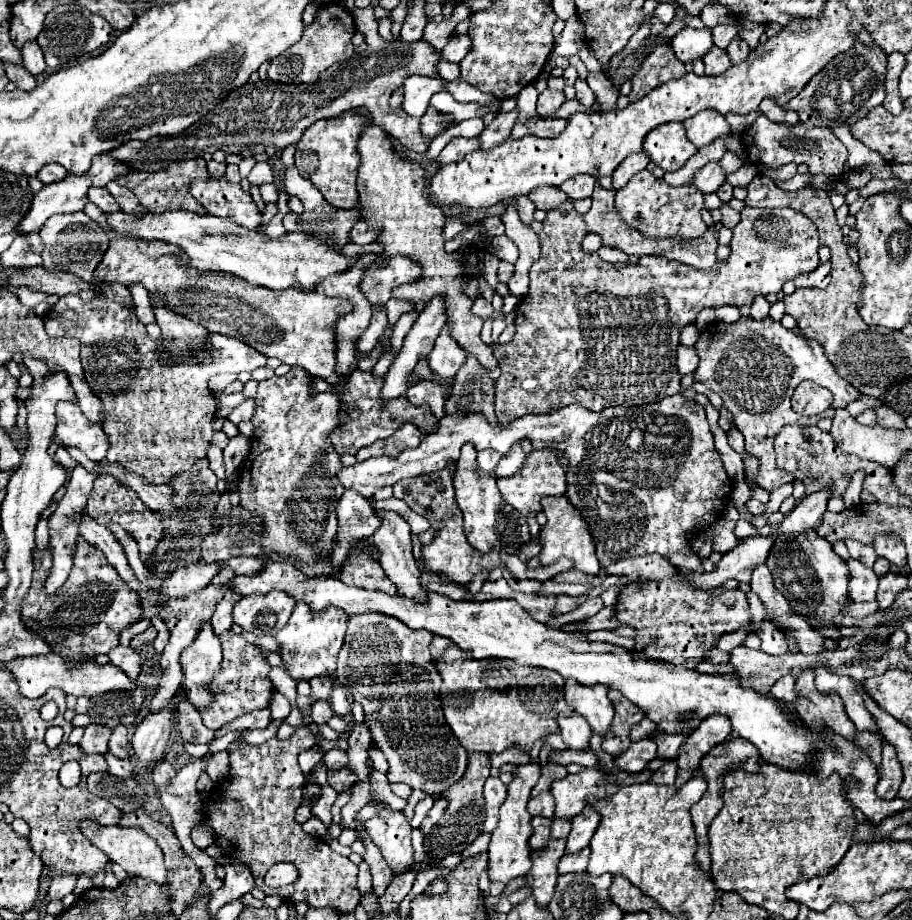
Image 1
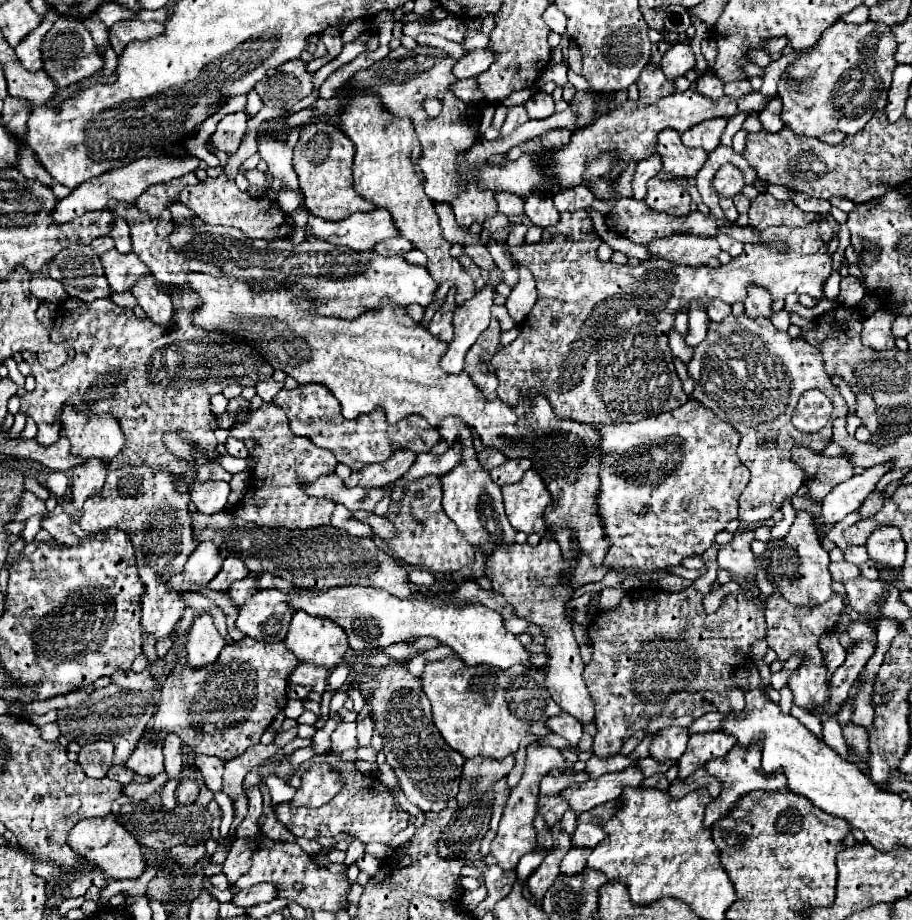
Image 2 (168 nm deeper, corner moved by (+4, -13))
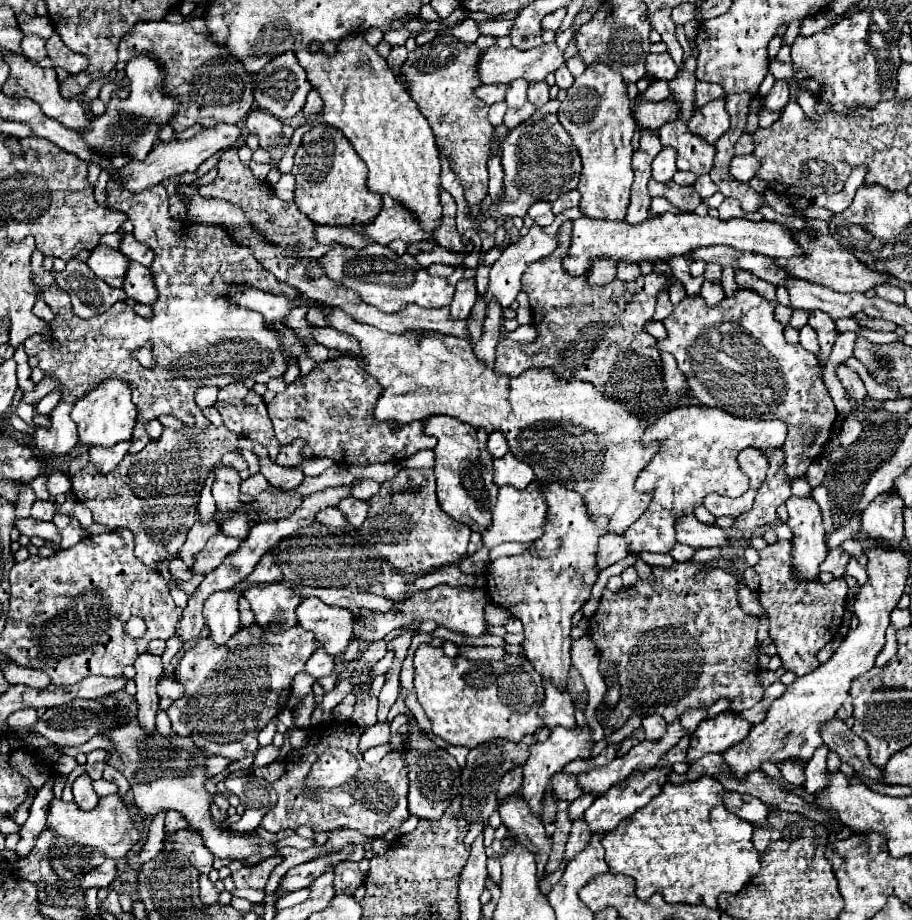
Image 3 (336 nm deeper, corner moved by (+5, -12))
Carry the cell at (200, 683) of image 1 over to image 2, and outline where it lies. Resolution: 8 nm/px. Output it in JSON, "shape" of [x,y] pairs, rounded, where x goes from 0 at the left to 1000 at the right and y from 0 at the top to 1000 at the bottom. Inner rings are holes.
{"shape":[[[221,666],[213,673],[211,684],[206,688],[204,708],[206,708],[206,723],[208,725],[224,725],[239,716],[248,695],[239,688],[235,673],[230,666]]]}

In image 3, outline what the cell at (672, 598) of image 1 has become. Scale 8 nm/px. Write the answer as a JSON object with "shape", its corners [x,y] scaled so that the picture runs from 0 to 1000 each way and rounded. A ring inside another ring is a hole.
{"shape":[[[738,613],[736,617],[716,617],[718,635],[701,630],[694,639],[683,639],[674,646],[659,650],[655,665],[646,674],[646,691],[655,700],[659,720],[657,730],[668,746],[668,726],[674,724],[679,735],[681,759],[674,770],[657,765],[655,783],[668,796],[683,791],[694,778],[707,780],[709,776],[723,776],[734,787],[745,783],[751,772],[775,772],[784,761],[808,761],[808,774],[828,767],[837,759],[837,748],[830,741],[830,680],[832,672],[819,667],[808,652],[808,628],[791,617],[775,617],[773,633],[762,633],[762,622],[771,615]]]}

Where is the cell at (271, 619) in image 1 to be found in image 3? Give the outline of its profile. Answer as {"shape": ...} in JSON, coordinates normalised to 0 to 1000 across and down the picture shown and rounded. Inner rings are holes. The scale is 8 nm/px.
{"shape":[[[315,633],[273,637],[266,648],[273,652],[280,678],[286,680],[291,689],[306,689],[326,678],[323,661],[330,657],[330,650],[319,643]]]}

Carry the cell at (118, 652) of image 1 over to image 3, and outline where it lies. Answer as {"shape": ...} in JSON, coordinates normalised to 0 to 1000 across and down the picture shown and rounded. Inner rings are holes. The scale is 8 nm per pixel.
{"shape":[[[177,735],[174,741],[172,741],[172,754],[192,761],[201,754],[201,746],[196,741],[192,741],[190,737],[185,737],[185,735]]]}

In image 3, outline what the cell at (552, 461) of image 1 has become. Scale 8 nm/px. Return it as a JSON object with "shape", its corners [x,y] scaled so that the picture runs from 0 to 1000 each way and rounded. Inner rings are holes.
{"shape":[[[587,522],[573,533],[567,533],[563,528],[549,528],[545,550],[541,552],[541,572],[530,580],[530,591],[534,596],[541,596],[549,589],[587,589],[589,585],[593,585],[598,572],[598,559],[600,559],[600,546],[595,541],[593,528]]]}

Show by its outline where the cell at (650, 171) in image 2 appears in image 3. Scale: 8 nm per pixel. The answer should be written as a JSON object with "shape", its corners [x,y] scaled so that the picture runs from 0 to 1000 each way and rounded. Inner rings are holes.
{"shape":[[[727,161],[720,170],[718,170],[718,174],[716,174],[716,178],[714,178],[714,193],[716,196],[720,196],[720,198],[731,198],[731,196],[736,196],[738,193],[738,189],[742,187],[742,183],[740,183],[740,163],[738,161]]]}

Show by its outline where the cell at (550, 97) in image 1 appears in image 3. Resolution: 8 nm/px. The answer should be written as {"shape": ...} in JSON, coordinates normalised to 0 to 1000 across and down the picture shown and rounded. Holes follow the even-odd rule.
{"shape":[[[598,87],[593,89],[582,89],[580,91],[580,98],[578,98],[578,104],[580,104],[580,111],[589,117],[598,115],[604,107],[602,107],[602,91]]]}

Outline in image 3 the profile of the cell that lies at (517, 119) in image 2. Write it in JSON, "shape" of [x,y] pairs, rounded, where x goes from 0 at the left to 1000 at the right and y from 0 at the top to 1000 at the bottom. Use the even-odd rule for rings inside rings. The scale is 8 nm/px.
{"shape":[[[571,87],[558,91],[558,96],[556,96],[556,104],[554,104],[554,113],[556,113],[556,117],[569,120],[569,117],[576,115],[576,111],[578,111],[578,93],[580,93],[580,91],[578,91],[578,89],[571,89]]]}

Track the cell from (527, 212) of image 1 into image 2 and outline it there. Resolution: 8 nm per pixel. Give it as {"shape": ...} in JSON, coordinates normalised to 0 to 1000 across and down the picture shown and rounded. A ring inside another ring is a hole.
{"shape":[[[542,212],[544,221],[546,221],[546,232],[553,232],[553,234],[570,234],[575,232],[575,218],[568,216],[568,212]]]}

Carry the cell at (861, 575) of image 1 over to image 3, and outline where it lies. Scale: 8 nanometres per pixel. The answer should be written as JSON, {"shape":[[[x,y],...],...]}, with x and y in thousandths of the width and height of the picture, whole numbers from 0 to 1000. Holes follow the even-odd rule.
{"shape":[[[920,593],[920,596],[911,596],[905,611],[900,613],[902,622],[916,622],[918,617],[927,617],[931,611],[931,602]]]}

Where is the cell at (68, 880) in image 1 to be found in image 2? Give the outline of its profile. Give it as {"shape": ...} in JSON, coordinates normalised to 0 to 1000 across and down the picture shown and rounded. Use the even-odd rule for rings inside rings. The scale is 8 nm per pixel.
{"shape":[[[88,951],[75,964],[70,964],[68,973],[70,975],[92,975],[92,971],[96,968],[99,962],[101,962],[101,953],[99,951]]]}

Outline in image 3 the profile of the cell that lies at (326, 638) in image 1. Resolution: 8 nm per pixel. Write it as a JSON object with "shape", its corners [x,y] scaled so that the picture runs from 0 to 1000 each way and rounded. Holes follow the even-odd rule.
{"shape":[[[350,650],[332,652],[326,663],[326,678],[345,689],[361,713],[372,713],[387,693],[387,667],[378,661],[361,661]]]}

